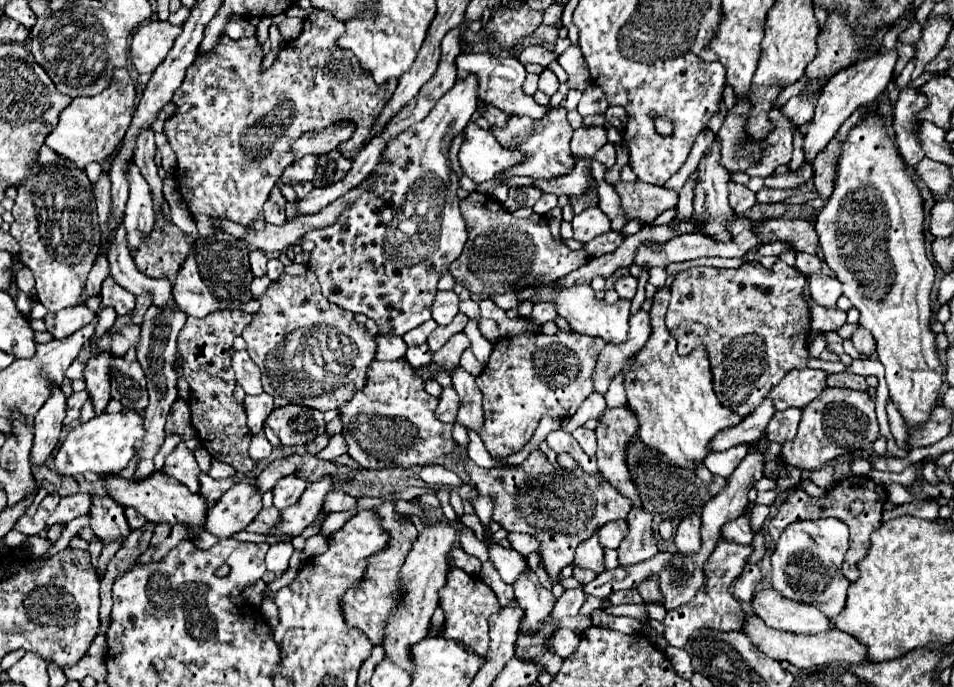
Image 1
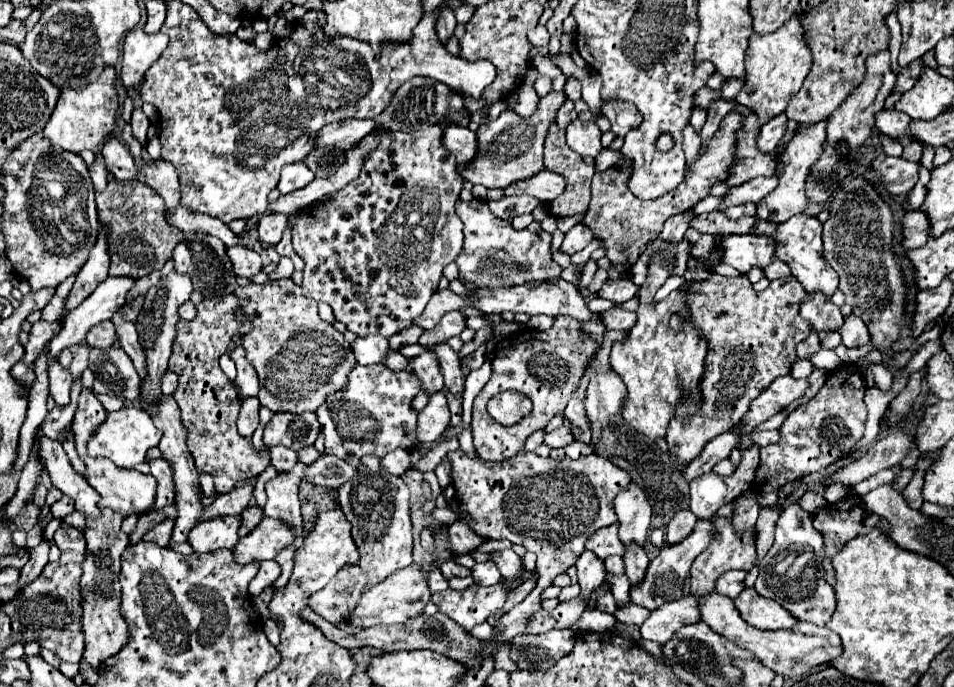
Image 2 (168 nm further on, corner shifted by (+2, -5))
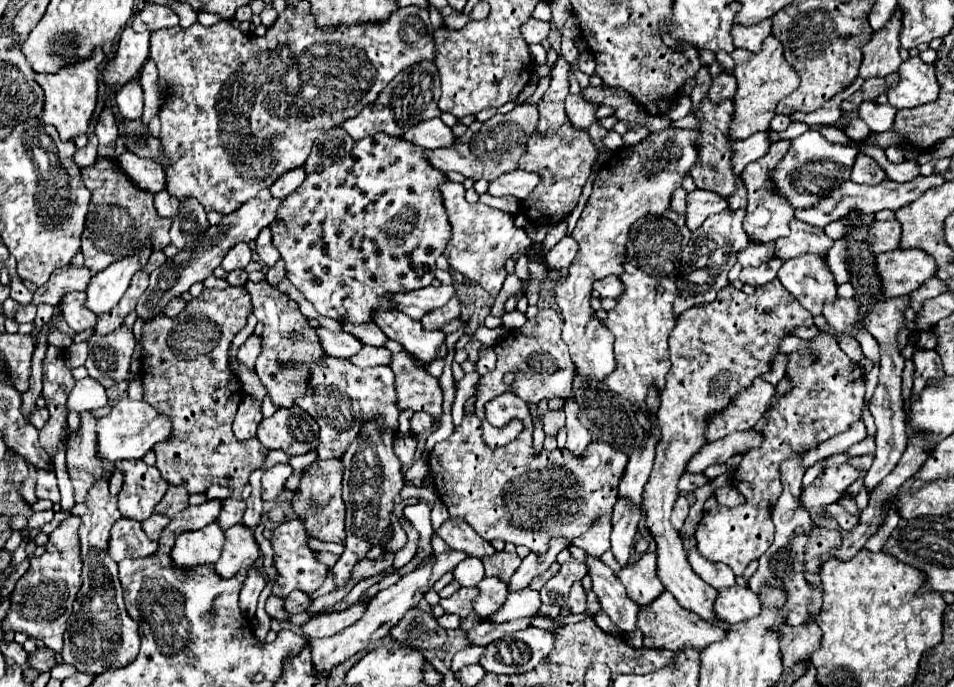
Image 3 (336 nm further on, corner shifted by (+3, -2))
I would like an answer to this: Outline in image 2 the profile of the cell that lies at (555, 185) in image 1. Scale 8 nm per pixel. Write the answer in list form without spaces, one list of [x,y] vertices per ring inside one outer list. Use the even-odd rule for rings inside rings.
[[[543,171],[543,173],[537,173],[535,177],[531,177],[531,181],[519,181],[511,187],[505,189],[505,195],[511,193],[527,193],[527,195],[533,195],[533,197],[539,197],[539,201],[543,203],[551,203],[553,199],[557,199],[567,187],[567,179],[561,177],[559,173],[553,173],[553,171]]]

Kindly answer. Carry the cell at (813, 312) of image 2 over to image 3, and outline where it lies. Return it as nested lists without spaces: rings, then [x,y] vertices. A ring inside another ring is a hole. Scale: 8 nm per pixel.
[[[800,254],[778,270],[782,286],[812,314],[818,316],[826,302],[836,298],[834,276],[818,254]]]

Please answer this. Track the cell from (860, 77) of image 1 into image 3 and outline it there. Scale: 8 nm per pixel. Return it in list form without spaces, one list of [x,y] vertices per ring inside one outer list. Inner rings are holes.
[[[780,140],[780,142],[774,142],[774,146],[768,148],[768,152],[758,158],[756,162],[750,162],[740,178],[746,186],[746,192],[748,192],[748,206],[746,206],[746,218],[744,218],[744,232],[750,236],[752,242],[758,242],[758,244],[766,244],[766,242],[774,242],[786,234],[790,234],[790,220],[794,218],[794,208],[776,192],[772,192],[770,188],[770,178],[766,178],[766,174],[770,174],[770,170],[776,166],[776,162],[782,160],[782,156],[786,154],[786,150],[790,148],[790,142],[786,140]]]

